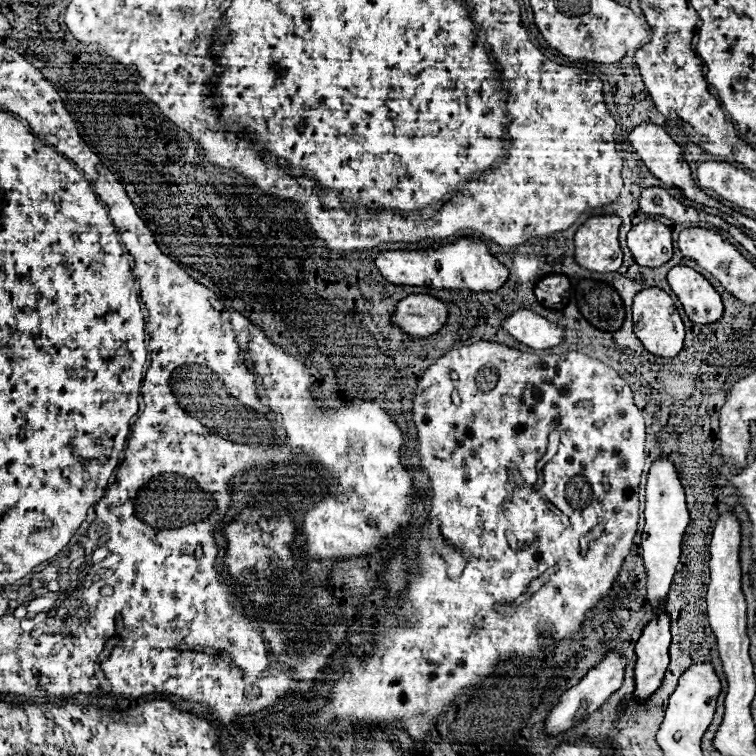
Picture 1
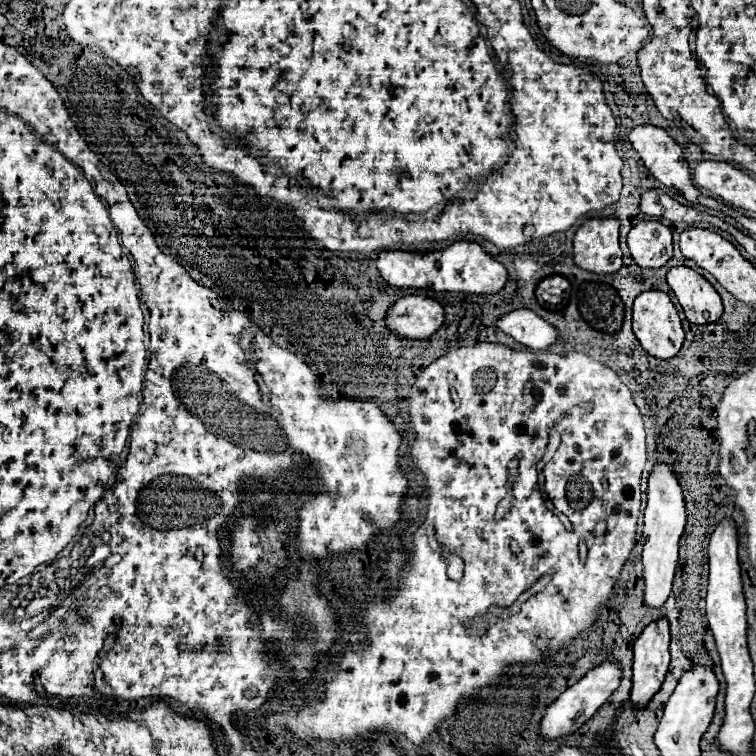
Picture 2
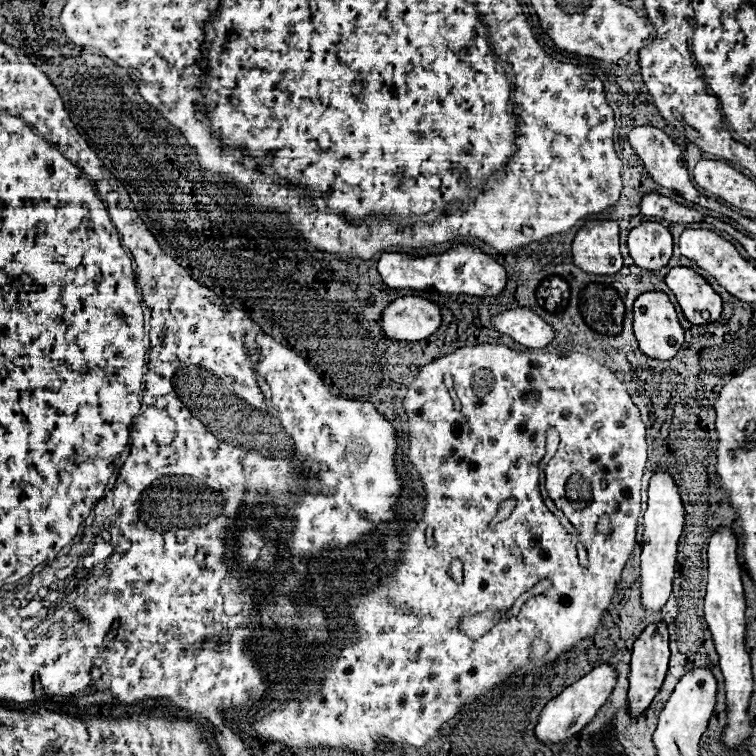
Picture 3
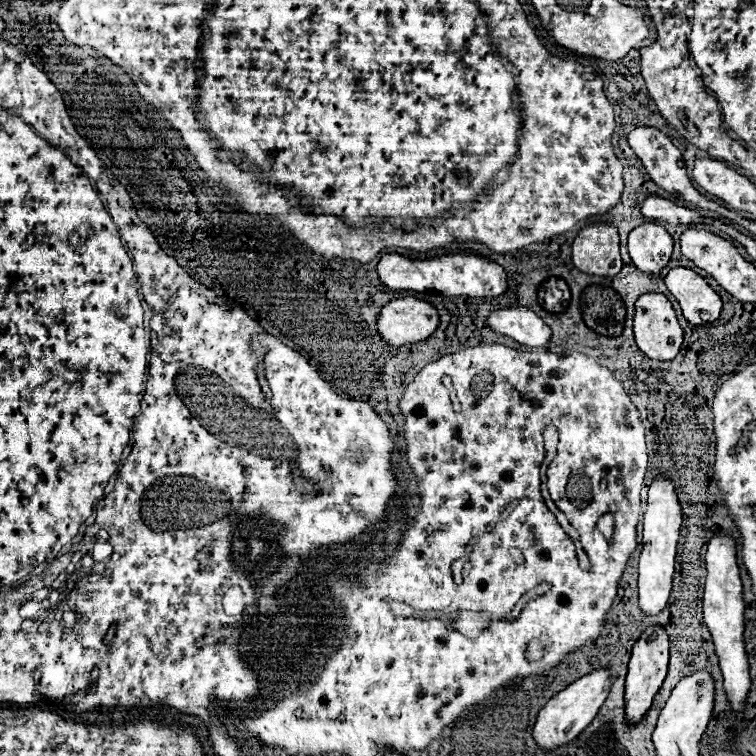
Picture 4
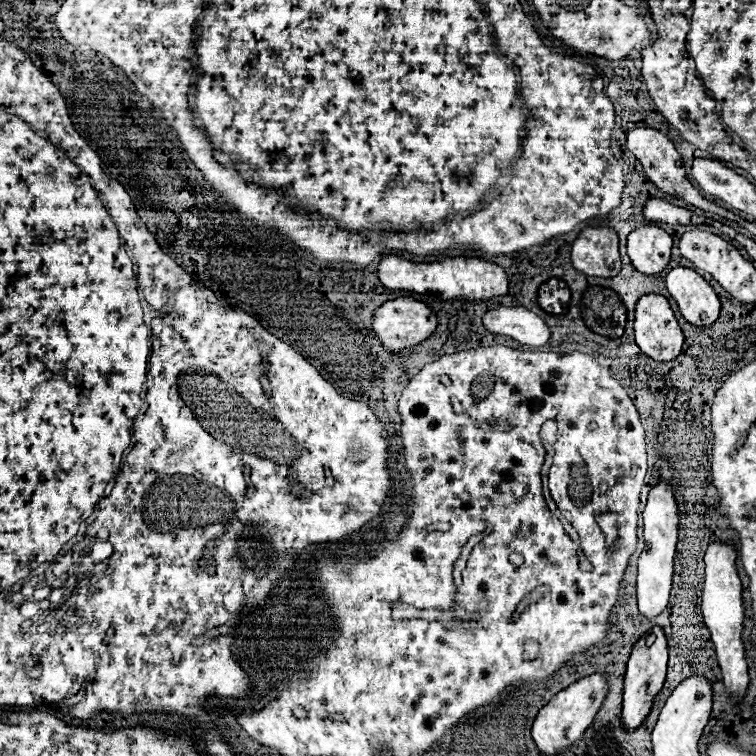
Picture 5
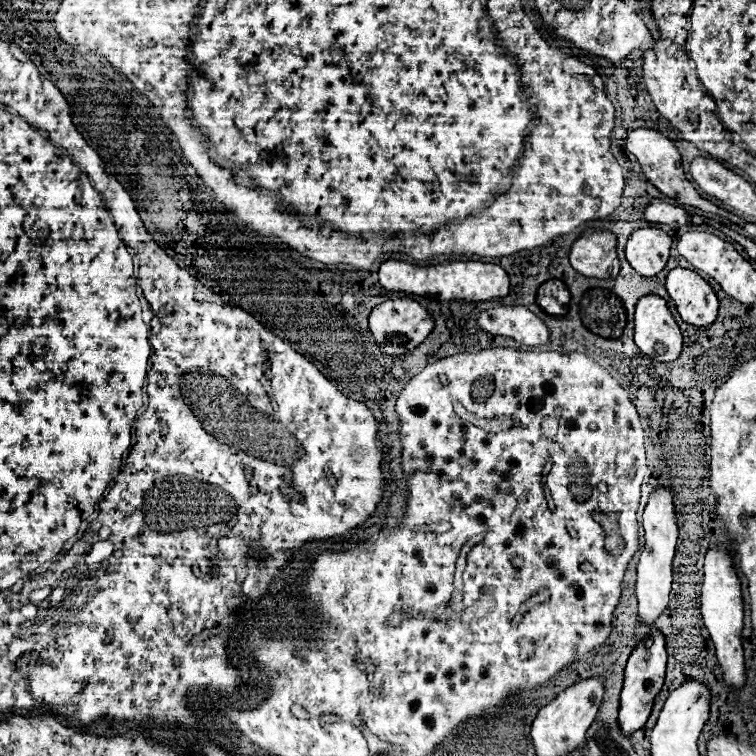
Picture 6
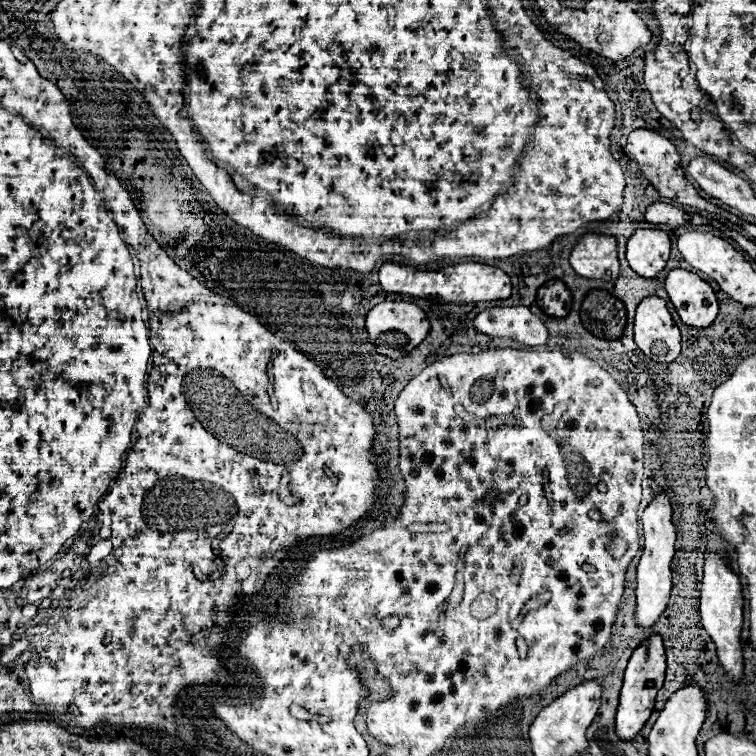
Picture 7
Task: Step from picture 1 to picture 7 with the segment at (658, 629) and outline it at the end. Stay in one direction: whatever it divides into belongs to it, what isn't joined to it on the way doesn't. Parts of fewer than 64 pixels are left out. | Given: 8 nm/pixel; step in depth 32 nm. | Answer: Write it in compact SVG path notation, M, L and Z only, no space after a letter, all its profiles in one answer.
M654 632L648 640L644 640L634 650L634 654L628 662L626 674L624 674L624 686L620 692L620 704L618 704L618 712L616 712L616 736L620 736L620 740L630 740L644 728L646 720L650 718L650 714L654 710L654 698L664 684L664 670L666 670L664 644L662 644L660 634Z

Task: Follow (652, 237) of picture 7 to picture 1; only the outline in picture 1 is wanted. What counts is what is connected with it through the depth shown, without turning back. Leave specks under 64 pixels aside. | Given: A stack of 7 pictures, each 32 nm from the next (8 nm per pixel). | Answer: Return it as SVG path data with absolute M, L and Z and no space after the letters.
M644 220L628 232L628 246L636 264L662 266L672 258L672 230L656 220Z

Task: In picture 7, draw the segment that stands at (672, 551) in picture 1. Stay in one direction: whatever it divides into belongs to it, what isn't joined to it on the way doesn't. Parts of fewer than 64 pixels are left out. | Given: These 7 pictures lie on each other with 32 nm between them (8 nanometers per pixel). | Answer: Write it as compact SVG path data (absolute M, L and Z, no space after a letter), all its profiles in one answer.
M658 494L648 508L642 514L642 526L644 526L644 548L638 562L638 574L636 574L636 626L638 628L652 628L656 620L666 610L670 590L672 590L672 558L674 558L674 540L676 540L676 528L672 524L672 508L666 494Z

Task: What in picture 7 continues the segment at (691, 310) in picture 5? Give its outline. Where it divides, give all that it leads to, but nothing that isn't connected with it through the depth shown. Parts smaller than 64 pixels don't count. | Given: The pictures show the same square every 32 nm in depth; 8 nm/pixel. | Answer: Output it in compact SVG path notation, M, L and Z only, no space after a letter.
M684 268L666 276L666 292L680 320L694 328L708 328L718 316L718 300L706 280Z

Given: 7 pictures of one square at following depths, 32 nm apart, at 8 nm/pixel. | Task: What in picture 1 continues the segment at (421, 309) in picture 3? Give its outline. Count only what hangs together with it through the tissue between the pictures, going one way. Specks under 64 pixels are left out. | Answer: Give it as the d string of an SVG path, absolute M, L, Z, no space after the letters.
M410 294L392 312L392 324L414 338L436 334L446 324L446 318L446 306L428 294Z

